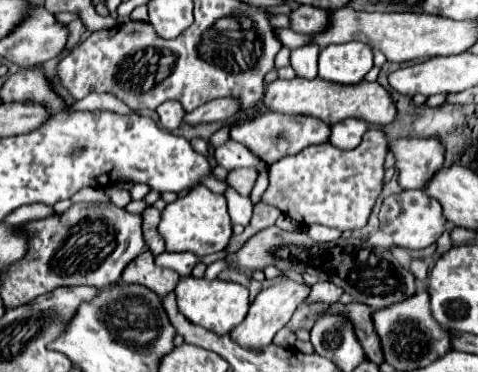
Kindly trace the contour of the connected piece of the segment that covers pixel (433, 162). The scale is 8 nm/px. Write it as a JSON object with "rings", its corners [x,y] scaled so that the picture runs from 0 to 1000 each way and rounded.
{"rings":[[[910,368],[826,374],[814,401],[826,411],[843,508],[889,508],[897,481],[927,449],[927,390]]]}

